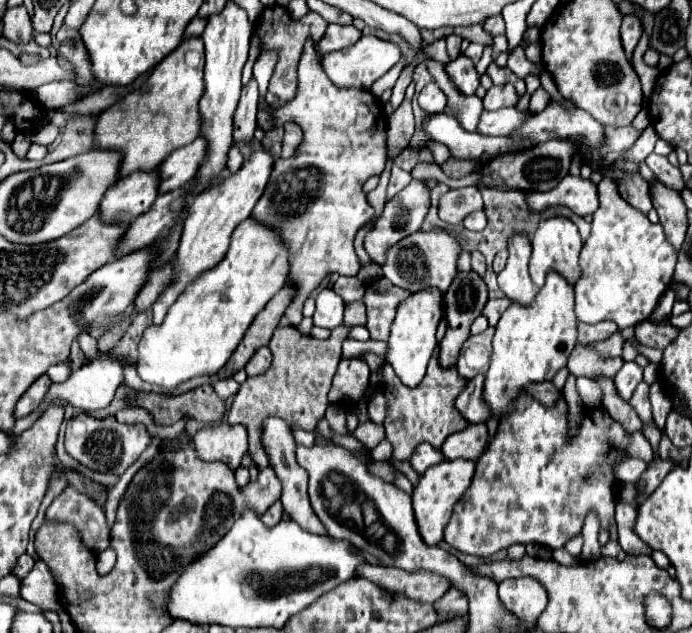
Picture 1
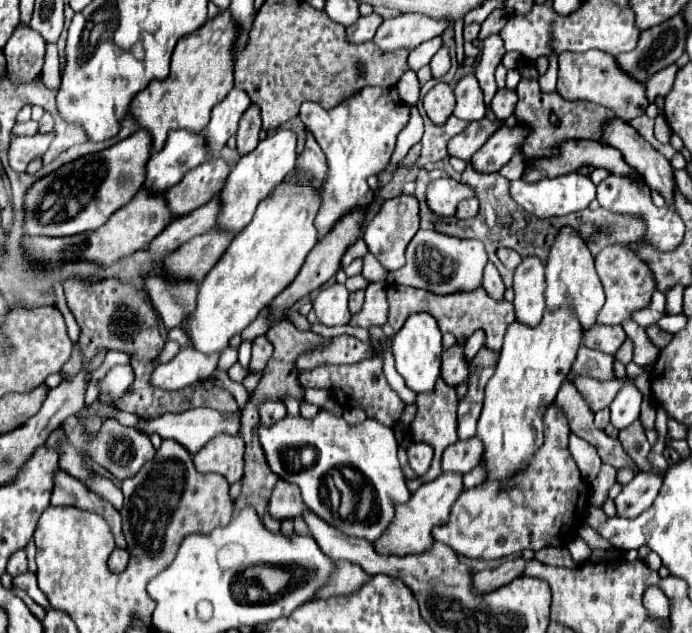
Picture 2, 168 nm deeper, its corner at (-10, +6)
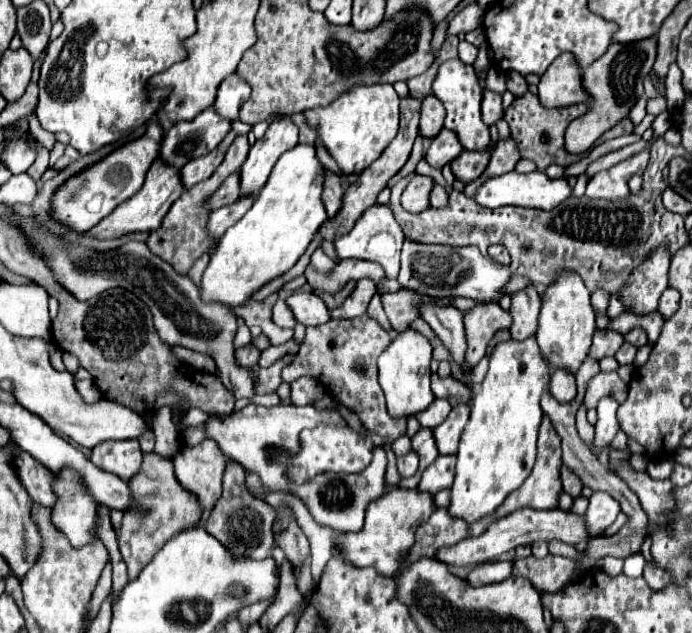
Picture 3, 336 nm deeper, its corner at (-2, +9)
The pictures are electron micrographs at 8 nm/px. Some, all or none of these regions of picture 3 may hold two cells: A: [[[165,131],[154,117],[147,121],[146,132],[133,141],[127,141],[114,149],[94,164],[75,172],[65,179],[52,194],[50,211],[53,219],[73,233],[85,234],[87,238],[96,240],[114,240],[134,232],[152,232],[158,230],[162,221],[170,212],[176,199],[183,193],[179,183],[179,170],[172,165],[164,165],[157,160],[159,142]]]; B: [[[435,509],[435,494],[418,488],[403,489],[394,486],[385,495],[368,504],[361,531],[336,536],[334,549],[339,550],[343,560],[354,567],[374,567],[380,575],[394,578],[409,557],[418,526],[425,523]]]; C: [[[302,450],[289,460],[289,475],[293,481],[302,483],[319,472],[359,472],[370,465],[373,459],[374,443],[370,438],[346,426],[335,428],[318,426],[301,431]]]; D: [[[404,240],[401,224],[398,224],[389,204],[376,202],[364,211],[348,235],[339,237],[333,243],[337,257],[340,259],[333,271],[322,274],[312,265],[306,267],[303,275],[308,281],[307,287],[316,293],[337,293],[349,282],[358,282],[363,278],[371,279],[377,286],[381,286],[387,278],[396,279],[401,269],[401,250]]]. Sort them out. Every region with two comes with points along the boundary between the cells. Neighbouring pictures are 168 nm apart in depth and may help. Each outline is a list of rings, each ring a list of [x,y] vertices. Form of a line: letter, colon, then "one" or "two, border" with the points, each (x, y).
A: two, border (157, 161), (146, 171), (140, 188), (133, 195), (118, 204), (85, 234)
B: one
C: one
D: two, border (340, 260), (352, 257), (377, 262), (382, 267), (386, 278)

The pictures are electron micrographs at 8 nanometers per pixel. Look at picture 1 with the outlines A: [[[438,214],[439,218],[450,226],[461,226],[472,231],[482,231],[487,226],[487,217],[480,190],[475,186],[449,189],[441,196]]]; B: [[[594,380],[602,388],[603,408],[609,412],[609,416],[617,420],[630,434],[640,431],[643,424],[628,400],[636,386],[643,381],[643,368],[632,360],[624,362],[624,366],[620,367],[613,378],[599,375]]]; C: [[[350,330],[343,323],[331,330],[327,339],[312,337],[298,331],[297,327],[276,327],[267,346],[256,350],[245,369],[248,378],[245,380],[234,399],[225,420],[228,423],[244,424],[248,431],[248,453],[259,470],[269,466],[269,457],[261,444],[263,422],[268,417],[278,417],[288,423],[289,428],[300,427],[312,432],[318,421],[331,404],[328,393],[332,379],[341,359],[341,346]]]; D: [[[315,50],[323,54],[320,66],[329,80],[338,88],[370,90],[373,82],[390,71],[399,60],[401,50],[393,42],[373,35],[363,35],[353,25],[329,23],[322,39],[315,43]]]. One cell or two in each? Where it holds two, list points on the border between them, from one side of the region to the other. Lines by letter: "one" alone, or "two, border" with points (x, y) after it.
A: two, border (482, 211), (474, 211), (468, 214), (461, 222), (461, 225)
B: two, border (613, 378), (616, 391), (627, 401)
C: two, border (267, 344), (272, 354), (270, 365), (262, 373), (248, 377)
D: two, border (363, 35), (351, 45), (327, 51), (323, 54)

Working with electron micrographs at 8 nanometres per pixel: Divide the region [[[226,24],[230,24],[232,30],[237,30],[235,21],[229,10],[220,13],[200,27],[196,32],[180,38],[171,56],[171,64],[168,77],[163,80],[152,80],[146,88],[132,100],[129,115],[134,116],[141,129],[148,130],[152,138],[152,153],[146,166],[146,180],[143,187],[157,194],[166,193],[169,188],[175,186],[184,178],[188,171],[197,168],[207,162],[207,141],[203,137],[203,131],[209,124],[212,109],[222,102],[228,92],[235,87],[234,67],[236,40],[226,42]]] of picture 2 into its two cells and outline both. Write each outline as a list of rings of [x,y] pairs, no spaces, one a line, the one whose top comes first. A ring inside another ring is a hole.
[[[227,9],[207,19],[196,32],[180,38],[171,56],[168,77],[152,80],[132,100],[129,115],[134,116],[141,129],[151,134],[152,151],[162,150],[172,131],[182,129],[203,133],[214,106],[222,102],[235,87],[236,40],[226,42],[226,24],[230,24],[230,28],[236,32],[235,21]]]
[[[182,129],[172,131],[162,150],[151,153],[143,187],[157,194],[166,193],[188,171],[204,164],[207,159],[207,141],[203,133]]]

